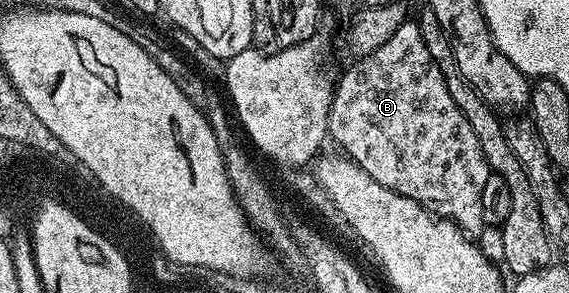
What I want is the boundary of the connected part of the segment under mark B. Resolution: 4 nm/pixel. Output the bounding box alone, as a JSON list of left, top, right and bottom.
[329,20,492,235]

